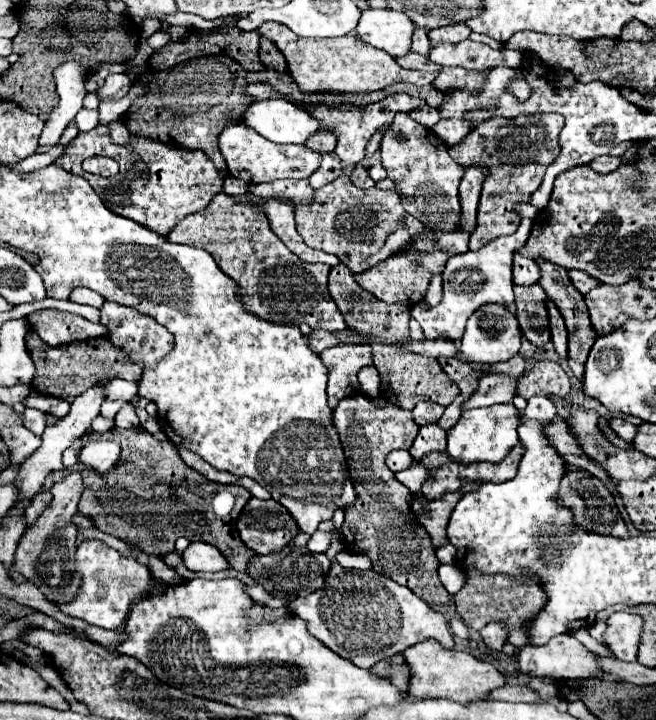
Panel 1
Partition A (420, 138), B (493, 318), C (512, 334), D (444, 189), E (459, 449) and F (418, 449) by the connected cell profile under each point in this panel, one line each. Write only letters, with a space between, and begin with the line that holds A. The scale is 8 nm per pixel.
A D
B C
E
F

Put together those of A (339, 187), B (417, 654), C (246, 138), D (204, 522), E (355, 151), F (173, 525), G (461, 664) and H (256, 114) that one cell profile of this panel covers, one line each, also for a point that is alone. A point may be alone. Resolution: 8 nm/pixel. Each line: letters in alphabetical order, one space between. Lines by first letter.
A
B G
C
D F
E
H

